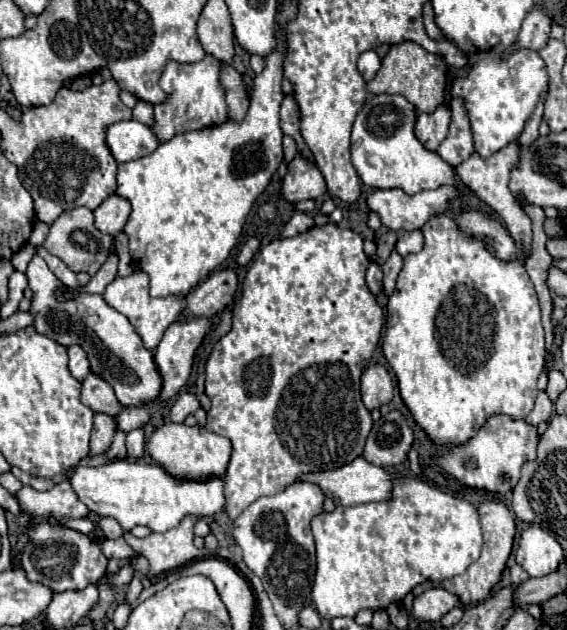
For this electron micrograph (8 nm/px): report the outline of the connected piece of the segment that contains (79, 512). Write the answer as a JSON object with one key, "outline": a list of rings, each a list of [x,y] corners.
{"outline":[[[66,479],[56,483],[48,491],[36,491],[32,487],[22,487],[22,491],[18,493],[18,501],[22,509],[28,511],[34,519],[40,517],[42,521],[56,521],[60,525],[68,517],[80,519],[88,515],[86,507],[82,507],[74,491],[70,491],[70,483],[66,483]]]}

